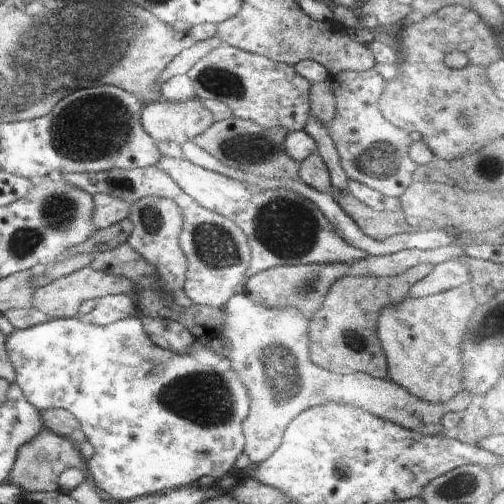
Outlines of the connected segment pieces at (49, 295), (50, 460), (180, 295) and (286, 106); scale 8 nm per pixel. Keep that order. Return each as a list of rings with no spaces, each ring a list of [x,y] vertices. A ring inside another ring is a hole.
[[[86,266],[86,268],[82,268],[70,274],[70,276],[64,276],[64,278],[58,278],[58,280],[50,282],[50,284],[44,286],[44,288],[38,288],[38,290],[34,292],[32,306],[34,306],[36,310],[40,310],[40,313],[44,312],[45,316],[51,318],[76,316],[76,310],[78,310],[78,306],[80,306],[84,300],[100,298],[100,296],[135,294],[135,292],[135,285],[130,282],[130,280],[108,275],[104,272],[93,270],[90,266]]]
[[[44,428],[31,442],[24,444],[18,450],[18,458],[16,458],[16,464],[10,472],[10,480],[14,484],[26,488],[26,492],[51,492],[58,490],[59,474],[66,468],[83,469],[84,476],[90,478],[88,472],[86,472],[86,460],[82,460],[82,456],[74,450],[74,446],[66,438],[62,438],[62,436]]]
[[[165,197],[138,199],[133,204],[128,219],[133,225],[134,232],[127,239],[127,244],[155,267],[163,282],[162,285],[172,288],[174,300],[178,298],[176,302],[180,306],[184,308],[192,306],[194,302],[188,297],[185,290],[185,275],[189,263],[186,254],[182,252],[180,242],[178,242],[178,236],[183,228],[183,217],[179,207],[171,199]]]
[[[218,46],[198,60],[188,76],[194,82],[195,97],[206,104],[212,100],[228,104],[236,118],[250,118],[264,128],[302,130],[306,126],[310,114],[310,82],[296,74],[288,64],[278,64],[232,46]]]

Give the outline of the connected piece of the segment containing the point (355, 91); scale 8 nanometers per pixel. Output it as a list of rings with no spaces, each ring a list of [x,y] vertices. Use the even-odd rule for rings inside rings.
[[[340,70],[330,76],[328,88],[336,100],[338,116],[334,124],[330,124],[328,132],[336,144],[336,152],[340,154],[342,170],[352,178],[358,180],[384,196],[398,198],[406,192],[412,182],[412,172],[416,170],[414,160],[408,156],[410,136],[384,120],[378,100],[384,92],[386,80],[376,72],[354,72],[354,70]]]

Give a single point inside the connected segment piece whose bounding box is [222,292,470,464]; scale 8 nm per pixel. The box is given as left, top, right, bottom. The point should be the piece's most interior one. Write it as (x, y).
(257, 333)

